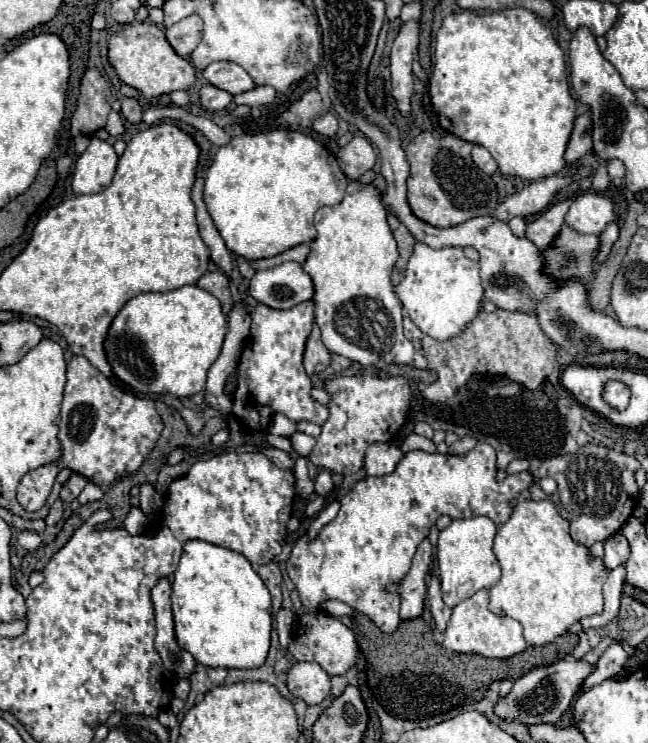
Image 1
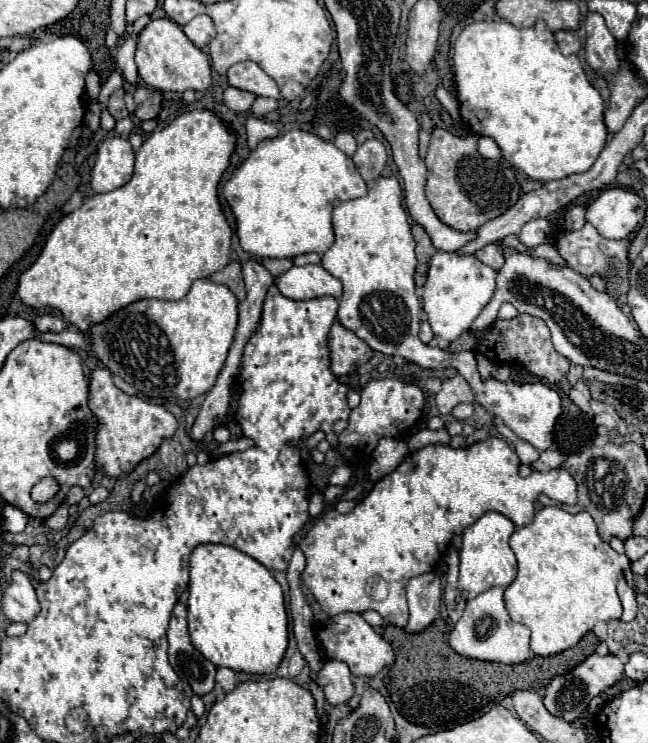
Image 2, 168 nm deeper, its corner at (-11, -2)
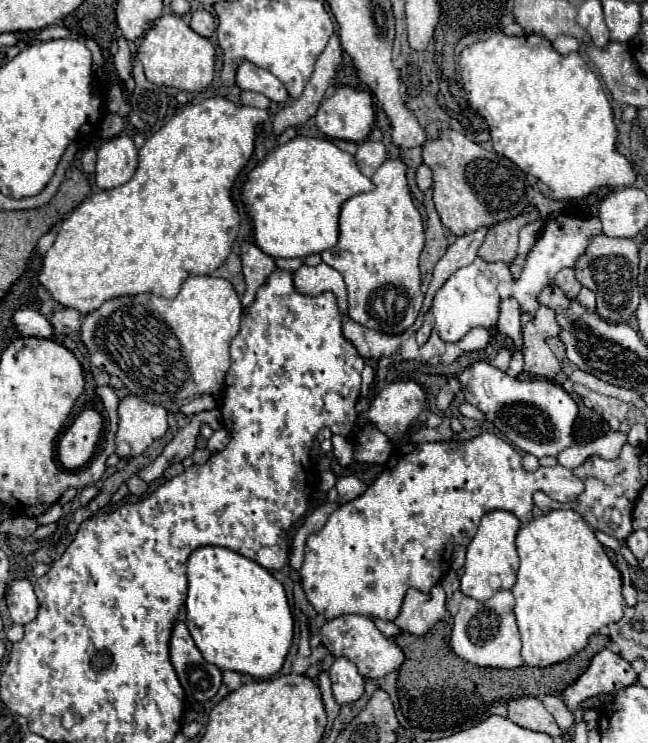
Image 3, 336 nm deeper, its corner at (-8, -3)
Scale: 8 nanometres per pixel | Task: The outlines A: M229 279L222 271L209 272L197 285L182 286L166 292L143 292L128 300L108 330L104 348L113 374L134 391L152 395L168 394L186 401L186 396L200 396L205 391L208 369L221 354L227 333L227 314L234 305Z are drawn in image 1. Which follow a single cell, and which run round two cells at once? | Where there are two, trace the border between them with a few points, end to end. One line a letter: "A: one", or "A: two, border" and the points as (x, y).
A: two, border (196, 285), (209, 291), (218, 300), (221, 311), (226, 315)

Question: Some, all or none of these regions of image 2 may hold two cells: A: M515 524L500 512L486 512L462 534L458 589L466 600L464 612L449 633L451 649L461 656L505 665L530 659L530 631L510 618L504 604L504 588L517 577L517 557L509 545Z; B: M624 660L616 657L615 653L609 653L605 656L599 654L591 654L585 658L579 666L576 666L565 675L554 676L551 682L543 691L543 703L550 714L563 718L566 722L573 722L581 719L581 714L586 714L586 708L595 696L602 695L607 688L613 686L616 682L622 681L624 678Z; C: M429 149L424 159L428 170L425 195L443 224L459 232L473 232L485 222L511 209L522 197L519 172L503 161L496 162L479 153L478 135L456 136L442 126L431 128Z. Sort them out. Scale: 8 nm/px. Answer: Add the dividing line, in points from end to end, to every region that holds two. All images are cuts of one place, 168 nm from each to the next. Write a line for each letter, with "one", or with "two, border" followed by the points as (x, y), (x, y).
A: two, border (503, 589), (500, 586), (491, 587), (466, 601)
B: one
C: one

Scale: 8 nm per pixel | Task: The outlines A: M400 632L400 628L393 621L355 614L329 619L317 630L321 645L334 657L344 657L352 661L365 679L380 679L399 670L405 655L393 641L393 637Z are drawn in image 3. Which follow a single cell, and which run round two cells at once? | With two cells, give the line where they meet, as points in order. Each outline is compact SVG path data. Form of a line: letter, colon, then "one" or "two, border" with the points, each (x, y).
A: two, border (373, 618), (372, 621), (375, 626), (383, 634), (392, 638)

